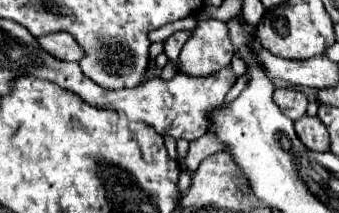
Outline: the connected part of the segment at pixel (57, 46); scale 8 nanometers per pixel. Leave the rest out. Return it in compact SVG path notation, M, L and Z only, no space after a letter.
M57 32L57 34L39 36L37 42L39 42L41 50L45 50L47 54L53 54L57 60L79 62L81 56L83 56L83 50L81 50L79 44L73 40L73 36L67 34L67 32Z

